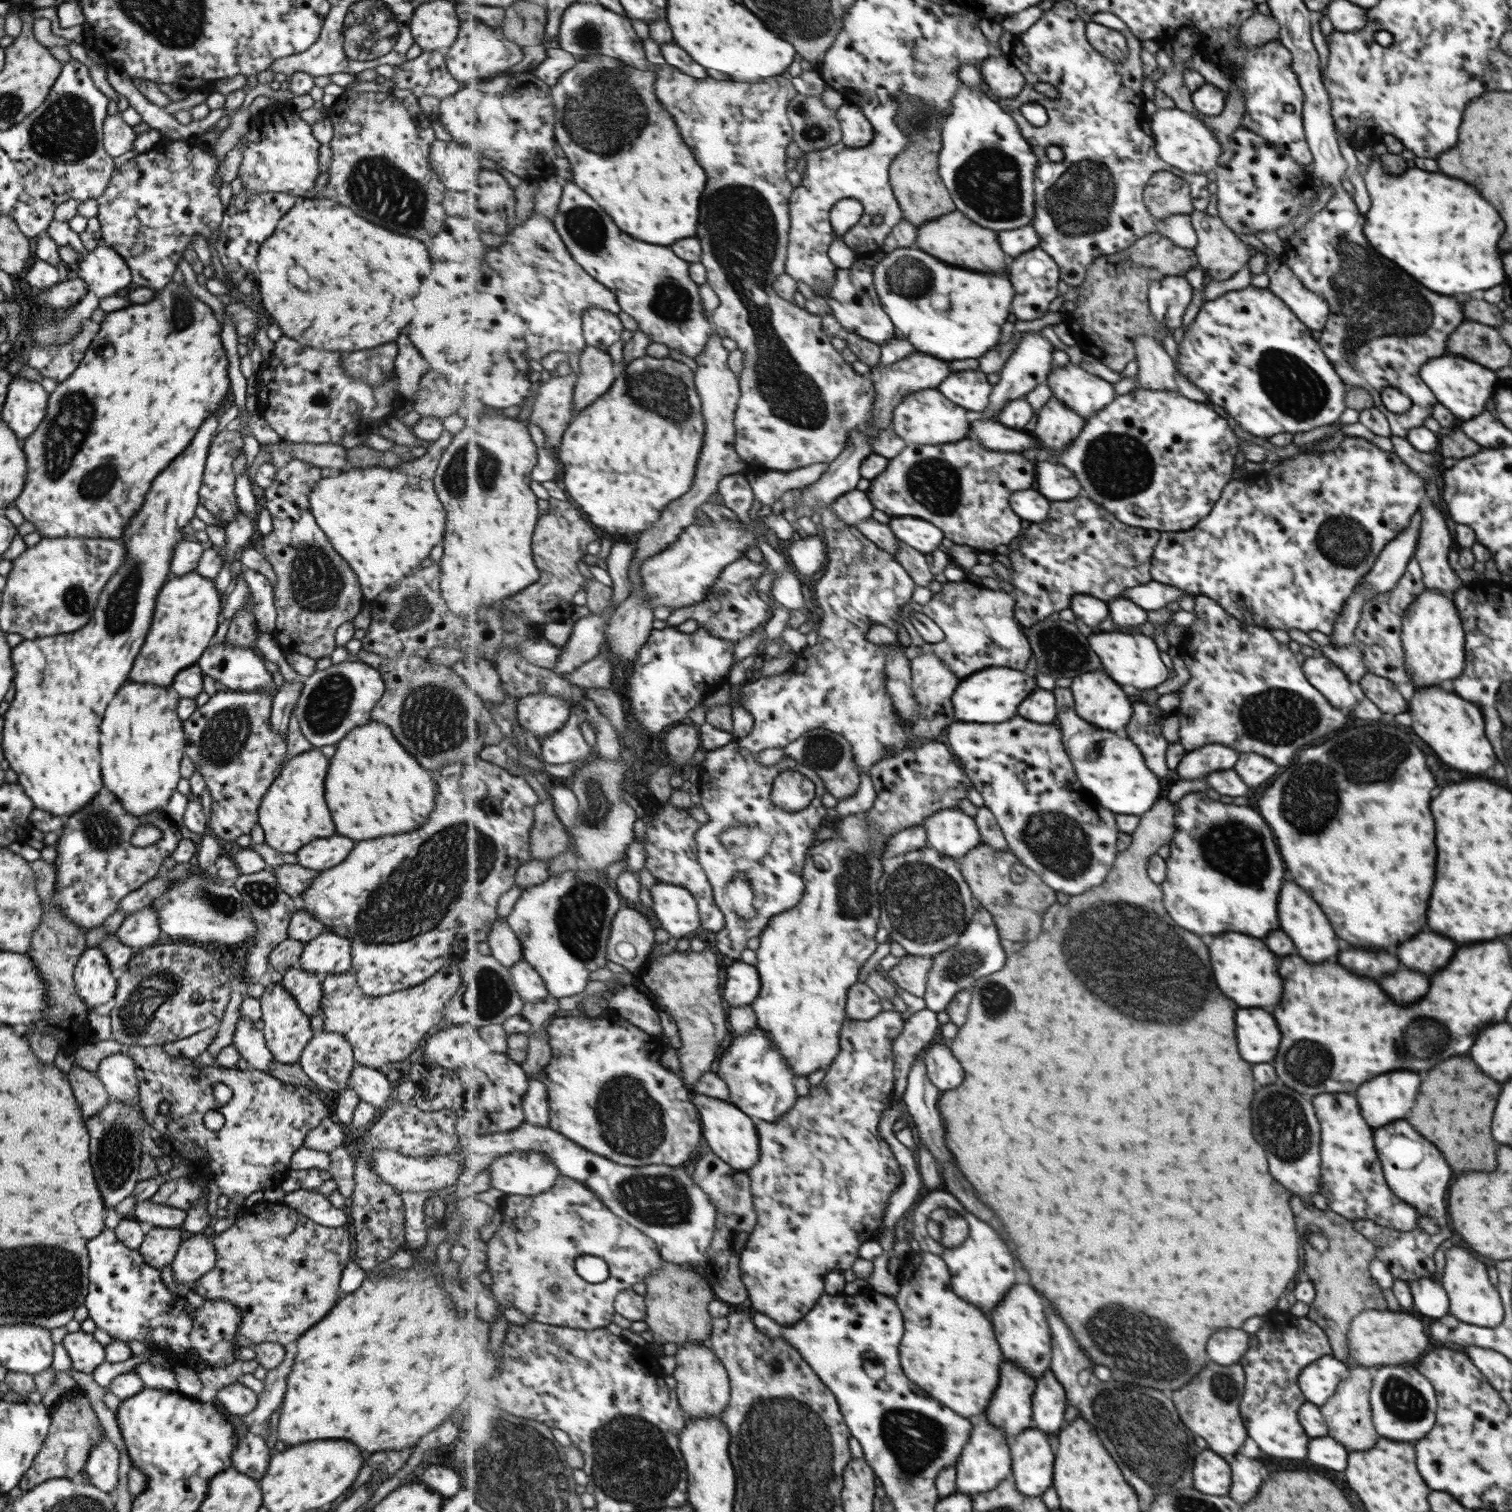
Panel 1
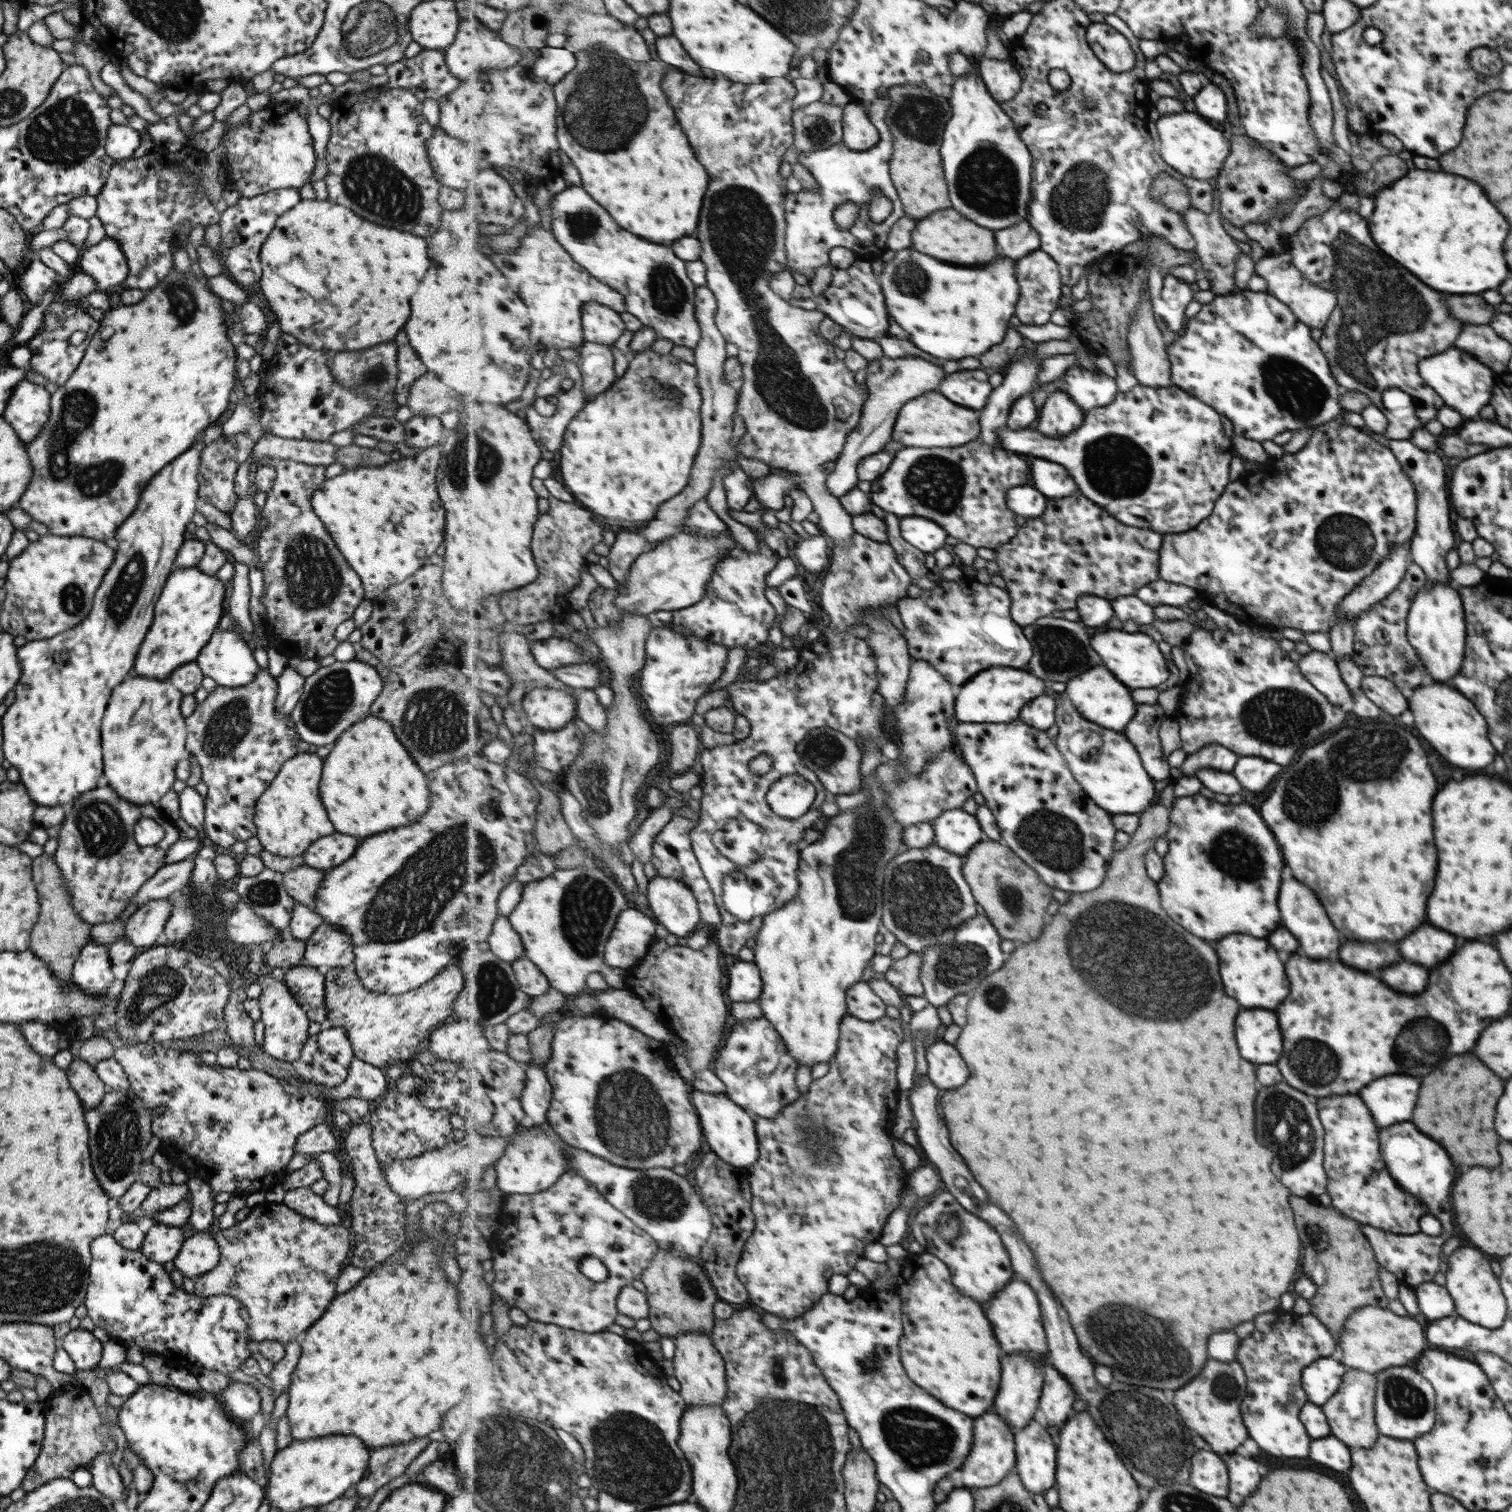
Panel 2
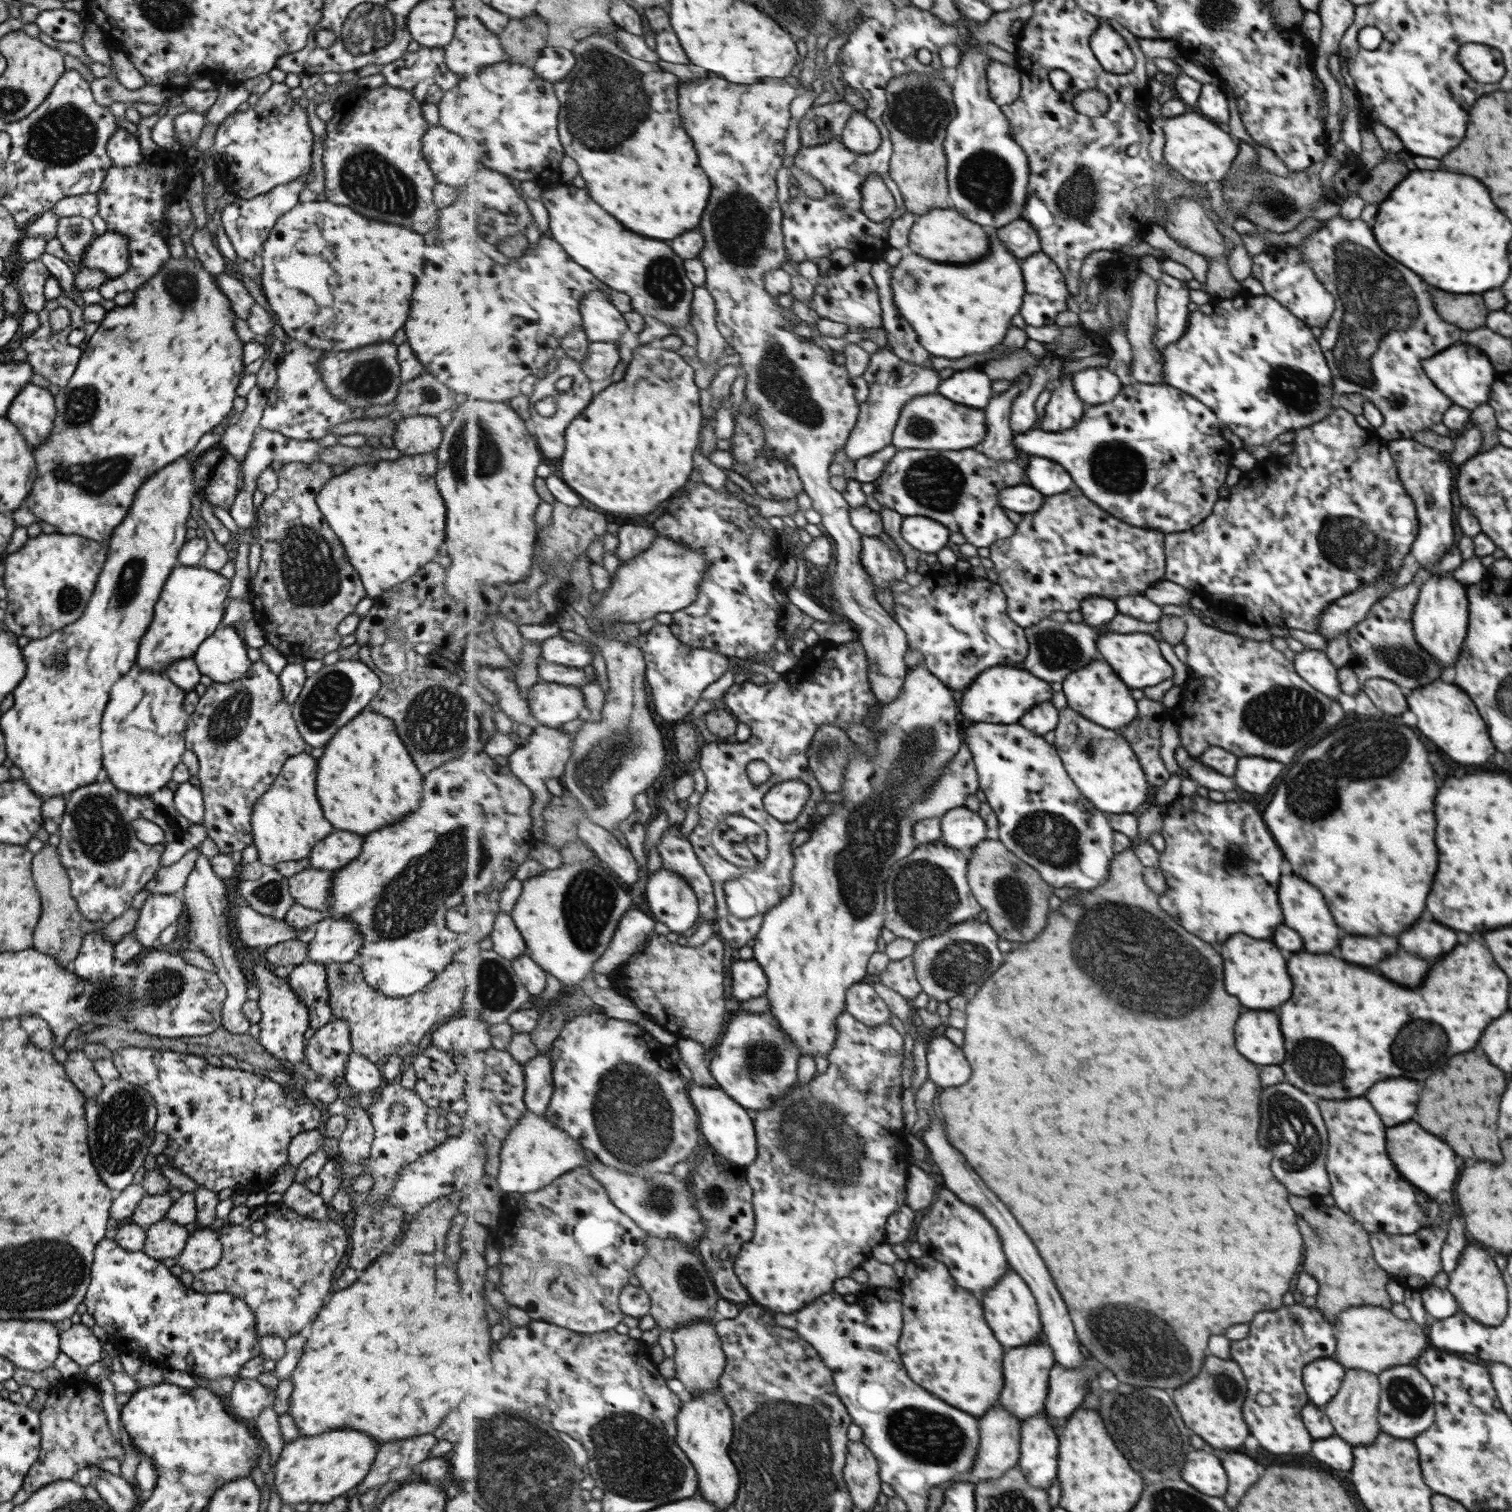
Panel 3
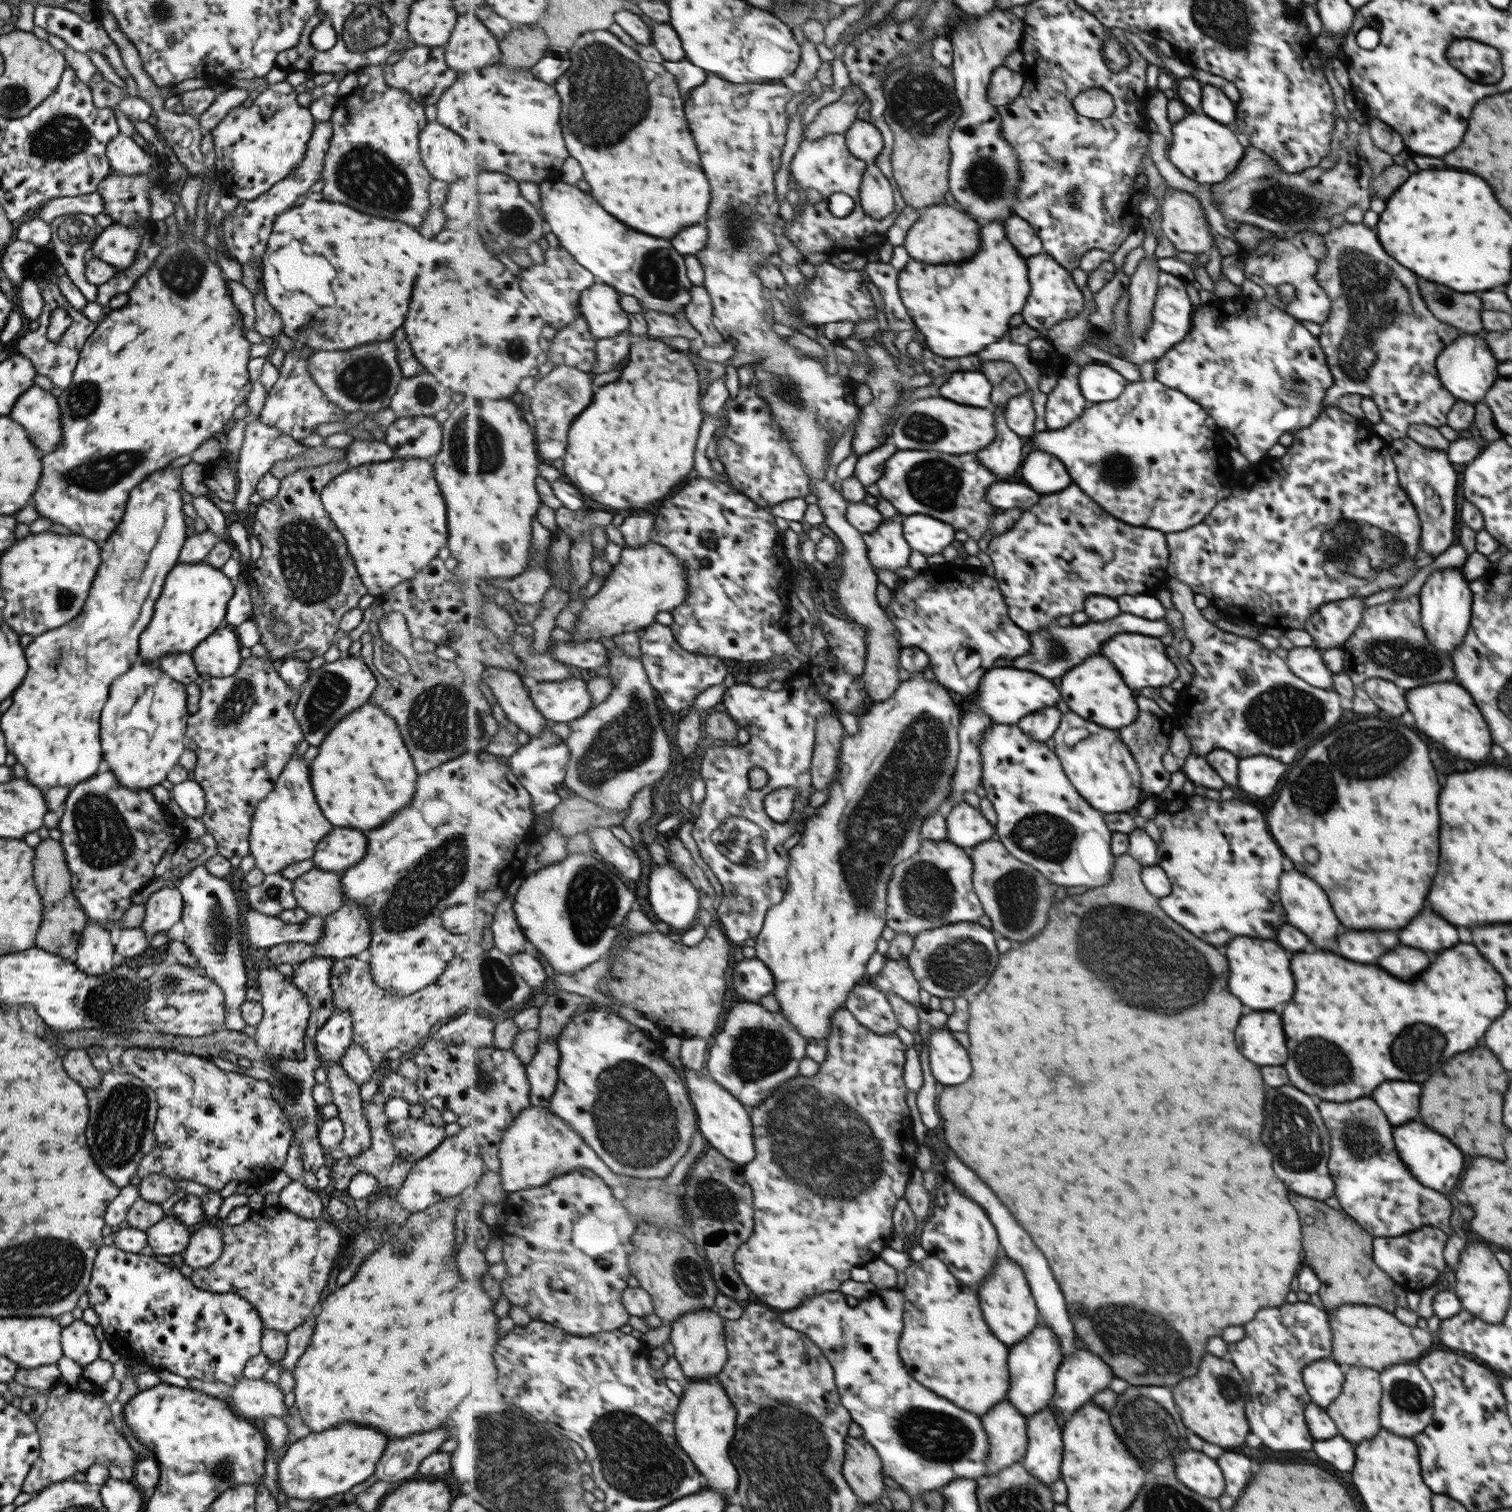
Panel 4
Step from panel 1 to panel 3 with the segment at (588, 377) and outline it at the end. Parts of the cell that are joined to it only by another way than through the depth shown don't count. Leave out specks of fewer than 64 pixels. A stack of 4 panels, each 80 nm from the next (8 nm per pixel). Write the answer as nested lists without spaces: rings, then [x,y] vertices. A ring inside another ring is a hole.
[[[619,341],[594,342],[590,344],[590,352],[581,364],[591,380],[607,380],[613,376],[619,362],[621,362]]]

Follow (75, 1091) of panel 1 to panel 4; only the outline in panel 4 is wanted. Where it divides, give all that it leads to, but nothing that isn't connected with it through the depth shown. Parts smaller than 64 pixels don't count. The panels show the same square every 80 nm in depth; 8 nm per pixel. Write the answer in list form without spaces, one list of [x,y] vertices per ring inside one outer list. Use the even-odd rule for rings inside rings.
[[[68,1049],[61,1059],[67,1076],[77,1082],[83,1090],[99,1086],[101,1073],[93,1066],[84,1049]]]

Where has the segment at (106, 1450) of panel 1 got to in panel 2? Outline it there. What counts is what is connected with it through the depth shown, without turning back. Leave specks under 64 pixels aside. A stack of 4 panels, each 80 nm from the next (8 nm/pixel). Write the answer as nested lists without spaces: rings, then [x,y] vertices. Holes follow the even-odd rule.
[[[99,1453],[91,1461],[89,1473],[92,1475],[91,1486],[111,1502],[123,1501],[123,1484],[118,1471],[110,1461],[113,1453]]]

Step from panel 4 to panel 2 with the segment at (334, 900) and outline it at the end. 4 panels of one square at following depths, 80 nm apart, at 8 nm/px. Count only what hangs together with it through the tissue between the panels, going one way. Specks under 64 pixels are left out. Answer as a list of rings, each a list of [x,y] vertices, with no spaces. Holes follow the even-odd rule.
[[[304,864],[282,874],[287,894],[299,905],[313,908],[314,896],[320,889],[324,871],[306,867]]]

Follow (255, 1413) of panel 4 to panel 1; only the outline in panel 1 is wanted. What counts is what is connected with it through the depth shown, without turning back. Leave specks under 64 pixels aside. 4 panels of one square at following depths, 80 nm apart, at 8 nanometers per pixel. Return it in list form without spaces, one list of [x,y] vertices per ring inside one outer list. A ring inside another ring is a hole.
[[[238,1382],[223,1386],[214,1398],[229,1414],[239,1417],[251,1412],[258,1401],[258,1396],[251,1389]]]

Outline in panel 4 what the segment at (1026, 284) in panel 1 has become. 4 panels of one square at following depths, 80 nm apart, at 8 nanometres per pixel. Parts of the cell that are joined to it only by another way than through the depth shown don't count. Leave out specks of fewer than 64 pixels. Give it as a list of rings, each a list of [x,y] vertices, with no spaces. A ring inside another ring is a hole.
[[[1045,252],[1029,257],[1027,259],[1029,267],[1029,278],[1032,286],[1030,292],[1031,302],[1027,302],[1027,308],[1023,309],[1023,322],[1030,324],[1037,330],[1050,329],[1058,325],[1061,321],[1077,318],[1085,312],[1085,296],[1075,284],[1071,271],[1057,262],[1050,254]]]

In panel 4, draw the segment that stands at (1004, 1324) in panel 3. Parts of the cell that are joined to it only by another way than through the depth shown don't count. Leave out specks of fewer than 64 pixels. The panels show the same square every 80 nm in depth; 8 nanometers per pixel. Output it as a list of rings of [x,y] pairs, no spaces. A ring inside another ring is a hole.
[[[1013,1262],[1011,1266],[999,1264],[992,1272],[993,1274],[990,1274],[979,1286],[979,1298],[983,1302],[985,1318],[991,1330],[995,1330],[995,1334],[1003,1338],[1003,1342],[1013,1346],[1034,1332],[1043,1322],[1042,1314],[1037,1310],[1037,1302],[1027,1282],[1027,1276],[1021,1270],[1021,1266],[1017,1266],[1017,1262]]]

